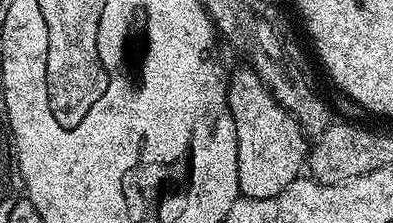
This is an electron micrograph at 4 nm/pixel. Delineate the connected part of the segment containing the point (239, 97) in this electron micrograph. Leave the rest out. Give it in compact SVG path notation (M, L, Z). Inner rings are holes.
M247 69L231 71L228 78L228 107L238 132L238 184L243 197L269 198L301 177L310 146L296 117L268 91L255 69Z

